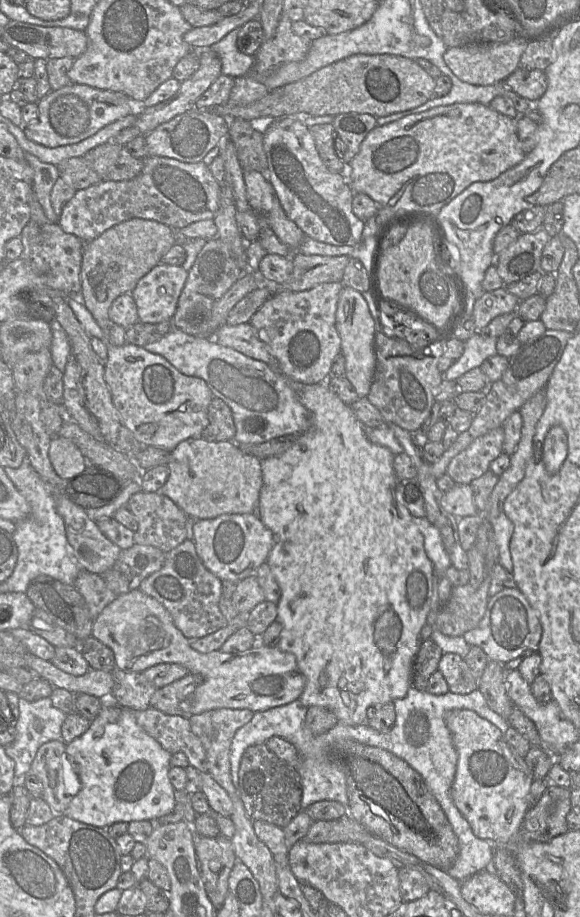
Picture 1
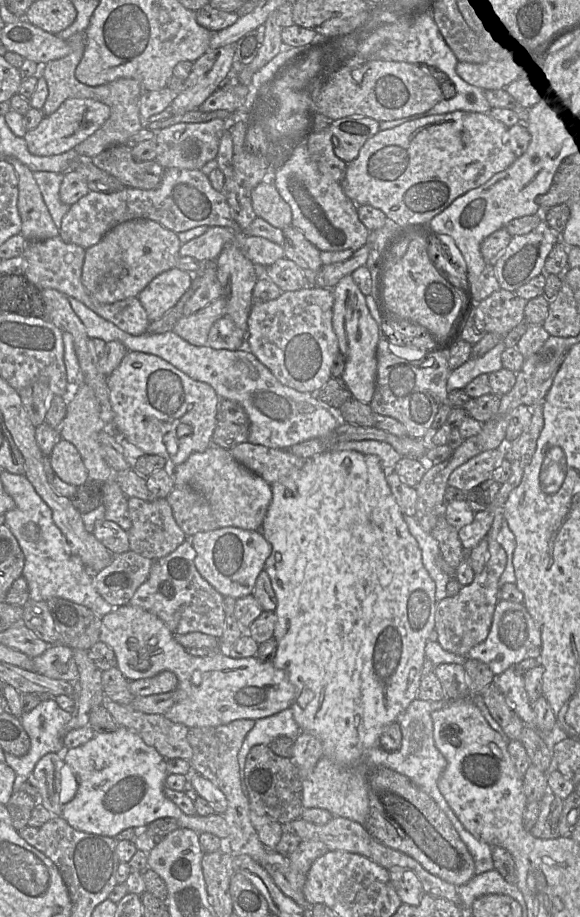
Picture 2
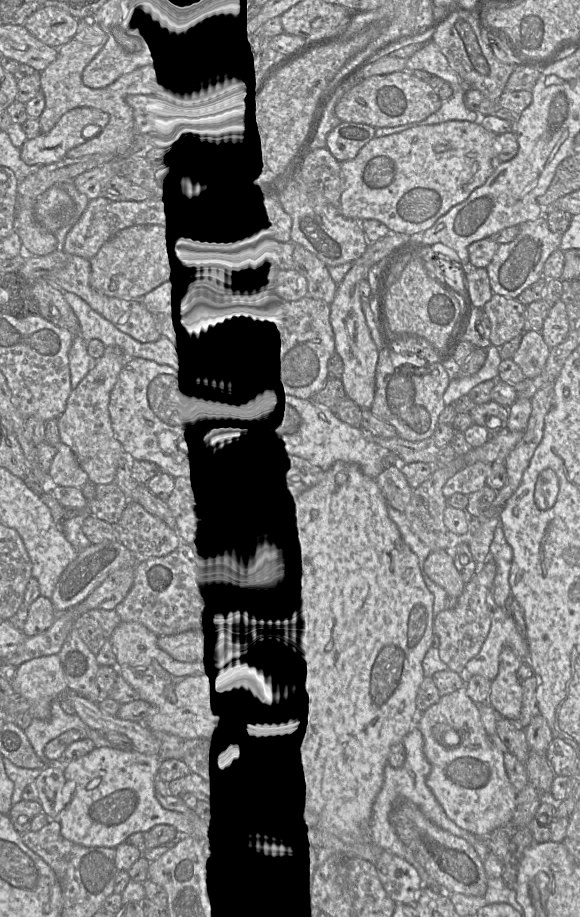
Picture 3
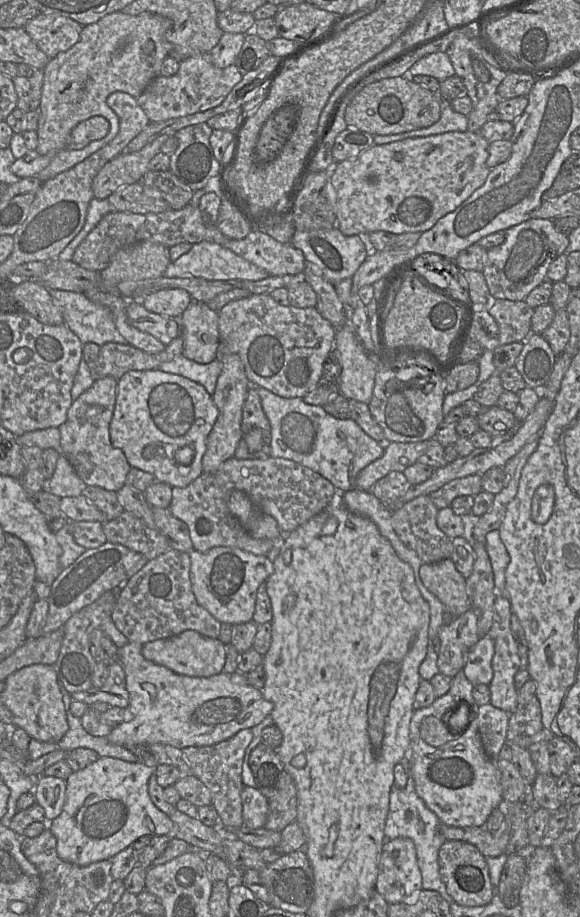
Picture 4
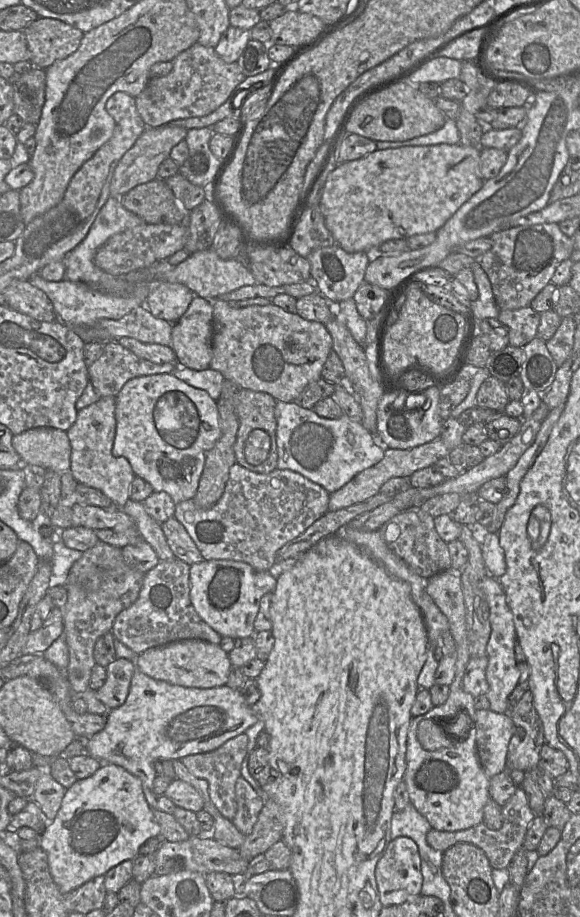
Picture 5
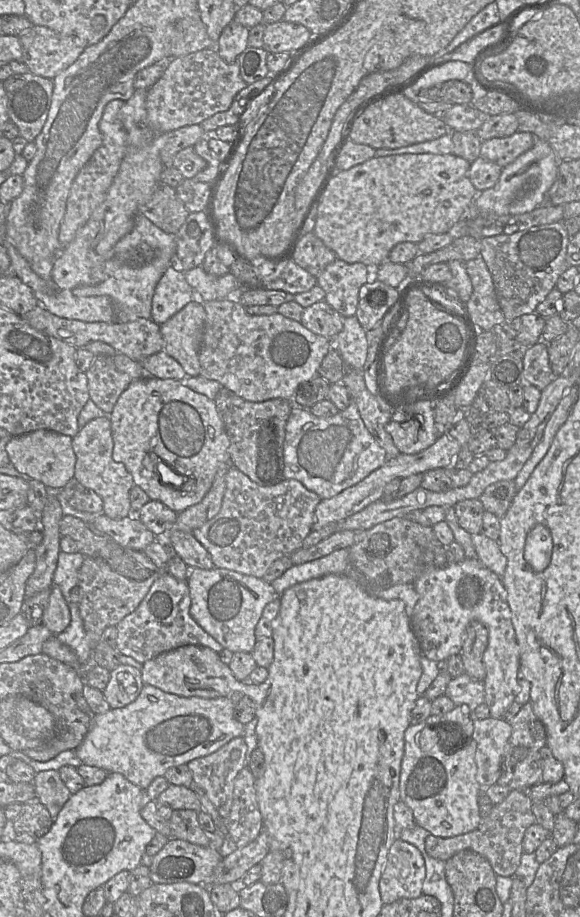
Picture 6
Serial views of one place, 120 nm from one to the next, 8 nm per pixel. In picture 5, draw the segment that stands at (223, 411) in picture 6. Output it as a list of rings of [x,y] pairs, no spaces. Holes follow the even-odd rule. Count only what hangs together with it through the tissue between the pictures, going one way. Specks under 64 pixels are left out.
[[[240,388],[234,395],[233,406],[239,421],[234,443],[235,460],[237,464],[252,472],[268,474],[277,469],[277,421],[274,413],[276,402],[277,400],[267,393],[244,388]],[[254,429],[267,432],[271,441],[267,459],[258,465],[248,463],[244,454],[245,441]]]

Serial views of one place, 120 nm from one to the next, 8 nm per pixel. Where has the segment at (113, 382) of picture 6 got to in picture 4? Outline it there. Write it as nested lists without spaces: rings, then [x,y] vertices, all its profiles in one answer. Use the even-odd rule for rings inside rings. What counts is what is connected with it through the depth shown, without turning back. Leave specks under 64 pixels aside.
[[[181,334],[165,346],[163,351],[149,354],[130,344],[106,343],[101,346],[96,361],[89,363],[92,377],[95,380],[103,377],[113,377],[119,380],[129,371],[158,369],[162,363],[171,361],[182,354]]]

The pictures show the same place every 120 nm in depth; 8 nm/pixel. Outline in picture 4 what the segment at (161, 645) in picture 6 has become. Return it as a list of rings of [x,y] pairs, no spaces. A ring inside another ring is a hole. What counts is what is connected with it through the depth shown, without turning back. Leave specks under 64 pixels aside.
[[[175,549],[149,560],[122,585],[111,618],[129,642],[141,645],[176,636],[186,630],[218,638],[222,624],[197,603],[190,581],[190,555]]]

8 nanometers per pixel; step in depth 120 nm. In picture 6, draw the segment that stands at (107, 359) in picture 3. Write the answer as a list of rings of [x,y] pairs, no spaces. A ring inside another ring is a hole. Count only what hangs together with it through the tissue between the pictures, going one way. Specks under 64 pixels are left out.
[[[109,416],[95,418],[79,429],[72,437],[72,447],[76,457],[74,479],[101,497],[102,513],[112,519],[121,519],[134,513],[129,501],[133,478],[122,463],[115,462],[112,458],[113,439]]]

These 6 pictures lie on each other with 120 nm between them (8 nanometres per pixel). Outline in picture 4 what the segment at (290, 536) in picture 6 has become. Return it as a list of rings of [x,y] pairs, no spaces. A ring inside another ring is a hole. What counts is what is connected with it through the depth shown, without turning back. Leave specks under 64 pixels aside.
[[[269,456],[266,459],[237,459],[229,458],[214,472],[203,472],[186,487],[172,487],[172,500],[169,510],[172,515],[183,521],[189,530],[189,535],[194,549],[207,552],[214,547],[233,547],[259,556],[267,556],[275,545],[282,540],[254,539],[250,537],[240,522],[232,515],[227,500],[232,490],[244,492],[253,504],[263,513],[272,516],[283,535],[288,534],[306,523],[313,516],[323,511],[332,500],[337,498],[337,489],[333,484],[319,473],[305,467],[295,461]]]

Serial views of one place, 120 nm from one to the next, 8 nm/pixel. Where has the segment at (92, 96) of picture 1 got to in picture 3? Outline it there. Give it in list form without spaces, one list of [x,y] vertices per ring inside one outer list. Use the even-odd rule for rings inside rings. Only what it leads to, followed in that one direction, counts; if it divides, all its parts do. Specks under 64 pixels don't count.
[[[78,107],[66,112],[48,133],[27,139],[21,147],[21,159],[27,165],[48,165],[66,157],[72,148],[85,143],[82,131],[93,124],[102,130],[108,123],[107,113],[90,107]]]

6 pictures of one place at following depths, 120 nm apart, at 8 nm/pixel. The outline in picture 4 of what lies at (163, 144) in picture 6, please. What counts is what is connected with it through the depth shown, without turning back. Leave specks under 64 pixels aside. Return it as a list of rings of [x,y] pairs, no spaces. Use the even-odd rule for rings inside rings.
[[[160,135],[141,150],[120,154],[109,161],[93,179],[94,198],[107,199],[118,188],[140,182],[149,170],[149,162],[161,152],[161,147],[169,136],[171,135]]]

